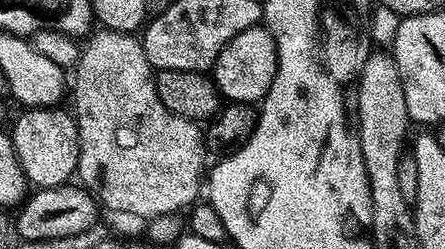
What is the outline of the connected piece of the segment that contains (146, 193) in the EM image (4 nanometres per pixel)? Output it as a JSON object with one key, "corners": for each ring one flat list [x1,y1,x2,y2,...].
{"corners":[[100,28,88,40,88,43,86,41,83,43,80,51,80,59,74,67,76,87,73,90,71,87,70,90,70,94,76,97,74,117,76,127,78,128,78,136,80,137,80,155,78,156,78,164,76,165,79,185,87,190,103,209,105,206,106,209,117,210,120,214,137,214,142,220,156,218,160,214,174,214,183,211,183,206,185,208,191,207,201,197,202,175,205,173,204,154,206,155,206,143,201,127,193,122,191,118,183,118,181,114,170,112,170,108,166,108,166,104,162,104,162,100,158,100,158,88,156,87,156,79,154,77,154,67,146,60,143,41,135,33,123,34,117,30]]}

